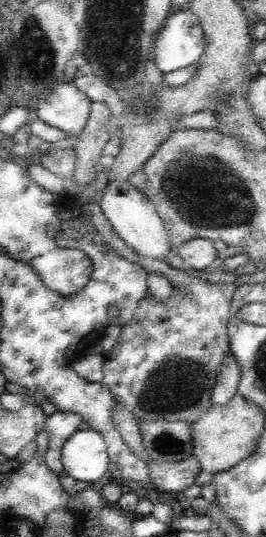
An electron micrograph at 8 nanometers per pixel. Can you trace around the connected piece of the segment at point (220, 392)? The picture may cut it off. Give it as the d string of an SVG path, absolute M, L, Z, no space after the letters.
M230 350L223 357L219 364L219 372L216 378L216 384L212 391L212 404L223 406L227 404L238 392L240 382L241 367Z

